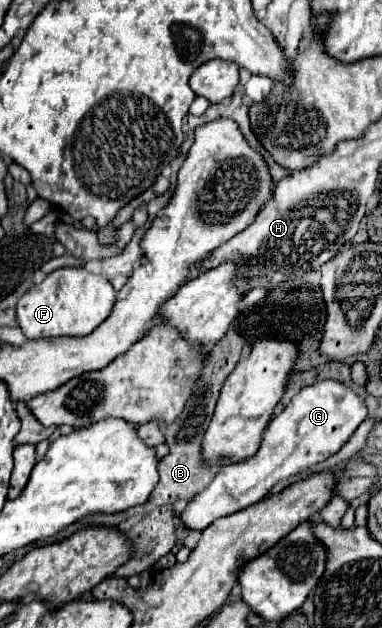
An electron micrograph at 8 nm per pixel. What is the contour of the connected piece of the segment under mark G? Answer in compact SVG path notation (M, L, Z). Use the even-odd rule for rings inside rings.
M323 379L303 387L291 399L291 403L267 425L259 451L249 459L225 465L207 489L187 503L185 511L181 513L183 523L189 529L203 531L215 519L233 515L259 503L279 481L295 477L301 471L307 471L335 455L365 417L365 401L353 389L335 379Z

